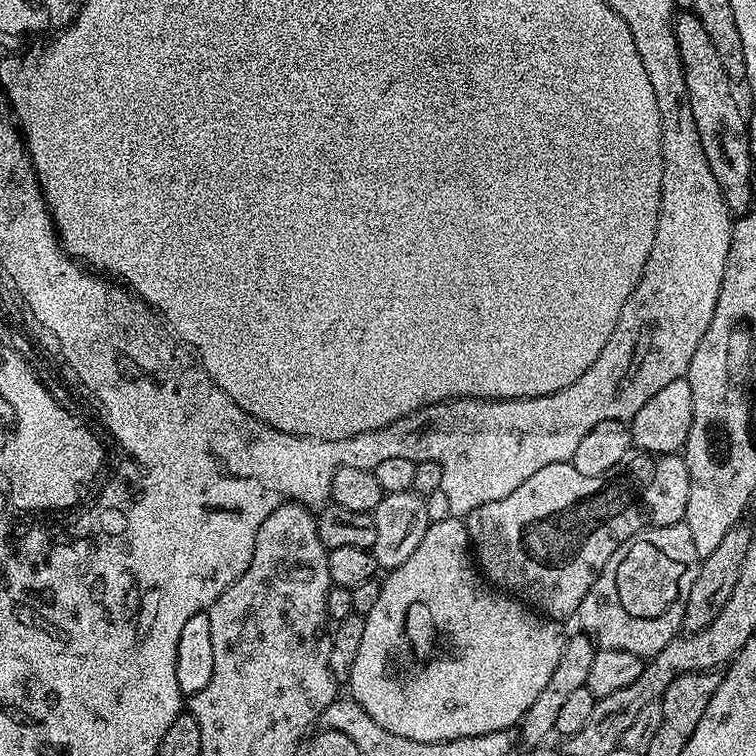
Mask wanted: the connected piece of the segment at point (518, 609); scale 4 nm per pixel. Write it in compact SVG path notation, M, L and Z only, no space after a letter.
M444 514L441 520L433 519L426 534L422 534L422 542L418 542L418 550L414 550L414 554L410 554L410 558L406 558L402 566L391 569L385 576L388 577L383 577L378 602L375 602L364 616L365 630L362 644L358 649L357 658L354 659L350 677L351 699L357 700L362 710L366 710L366 714L370 714L370 718L374 718L378 726L382 726L382 730L390 730L390 734L399 734L401 738L414 738L414 742L442 742L454 738L490 734L494 730L508 730L519 725L526 710L530 710L534 698L538 698L546 682L550 682L554 669L562 658L566 636L565 633L560 633L561 625L488 583L470 551L467 523L461 517L451 514Z

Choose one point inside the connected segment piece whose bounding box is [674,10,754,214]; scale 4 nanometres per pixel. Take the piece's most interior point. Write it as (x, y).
(724, 130)

